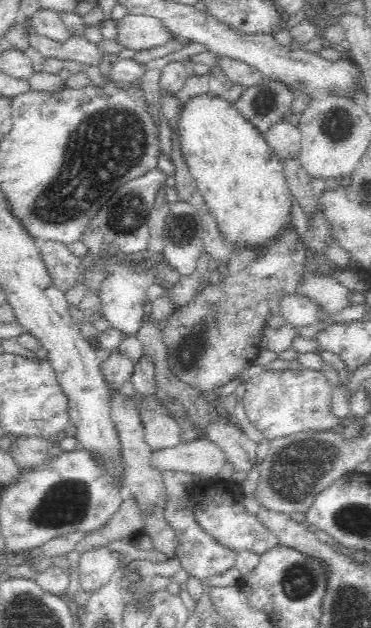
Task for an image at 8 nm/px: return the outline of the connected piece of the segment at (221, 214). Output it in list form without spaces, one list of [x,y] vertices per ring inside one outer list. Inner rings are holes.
[[[198,92],[181,103],[173,123],[173,136],[177,137],[180,155],[204,197],[207,209],[216,218],[221,234],[233,244],[261,243],[271,235],[277,235],[282,225],[291,221],[293,195],[284,176],[283,161],[269,147],[266,135],[224,98],[216,92]]]

